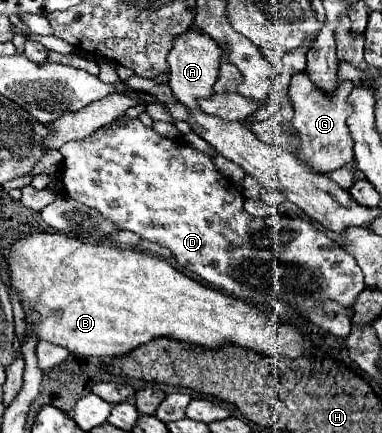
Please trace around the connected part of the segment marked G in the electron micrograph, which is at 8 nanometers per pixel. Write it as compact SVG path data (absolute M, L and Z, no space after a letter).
M299 71L291 77L289 83L289 97L293 101L295 117L291 127L299 135L299 153L307 159L315 171L329 173L353 161L351 149L351 135L347 129L347 117L353 113L353 105L349 103L349 95L353 89L353 81L339 81L335 93L325 93L319 89L307 75L307 71Z

